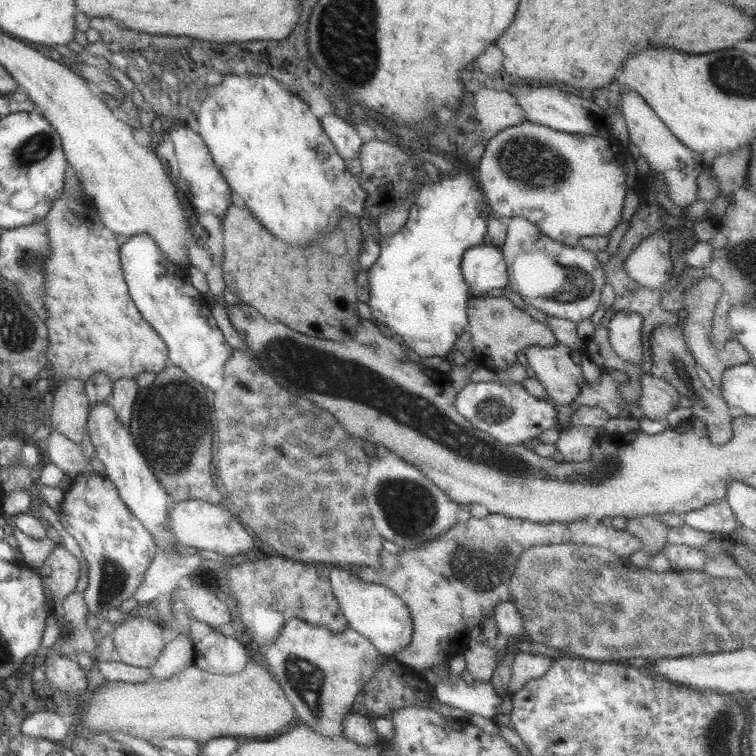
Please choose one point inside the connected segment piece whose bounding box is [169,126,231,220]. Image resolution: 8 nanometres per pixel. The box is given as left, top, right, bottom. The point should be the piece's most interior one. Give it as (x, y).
(210, 193)

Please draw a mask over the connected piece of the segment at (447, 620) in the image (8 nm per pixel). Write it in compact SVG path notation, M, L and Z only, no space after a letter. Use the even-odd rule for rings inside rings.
M489 513L483 518L470 517L465 522L455 522L438 537L411 549L401 548L395 555L382 548L379 569L365 565L350 568L359 580L387 587L405 603L413 634L411 642L392 658L419 671L449 660L453 656L449 654L450 644L463 644L465 634L471 632L483 616L493 616L495 604L512 601L507 582L523 550L561 543L601 547L619 557L628 557L643 547L625 528L615 529L603 520L538 523ZM429 578L433 578L431 584Z

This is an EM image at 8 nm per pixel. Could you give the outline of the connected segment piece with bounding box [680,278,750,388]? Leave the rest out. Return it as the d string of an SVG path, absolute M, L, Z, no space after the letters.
M701 278L694 282L694 285L691 285L691 289L682 298L682 309L687 313L687 317L680 320L681 330L683 330L681 334L683 334L683 340L685 340L689 352L696 364L709 375L715 388L722 384L722 375L727 368L749 363L750 360L749 353L733 338L725 340L720 350L717 350L709 340L709 333L714 330L712 313L717 302L717 291L720 289L721 285L713 278Z

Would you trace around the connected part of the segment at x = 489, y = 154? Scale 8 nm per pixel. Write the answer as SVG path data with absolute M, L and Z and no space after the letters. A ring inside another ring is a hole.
M523 121L499 130L487 140L484 152L474 163L474 177L491 213L508 220L515 215L526 218L553 241L573 247L583 236L606 236L621 220L625 198L625 168L621 156L625 147L611 144L609 138L587 134L557 132L547 126Z

